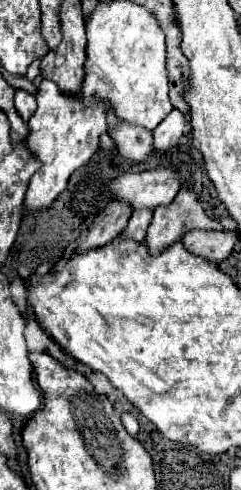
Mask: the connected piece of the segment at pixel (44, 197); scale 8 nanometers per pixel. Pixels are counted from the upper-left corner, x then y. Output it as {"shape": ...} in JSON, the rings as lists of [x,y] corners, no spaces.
{"shape":[[[42,79],[38,89],[38,109],[28,121],[30,133],[26,137],[26,149],[40,163],[40,169],[30,179],[24,199],[26,211],[50,207],[54,199],[66,189],[70,175],[92,157],[92,141],[98,141],[98,137],[106,133],[106,115],[102,105],[94,105],[94,101],[90,101],[90,105],[82,107],[78,101],[62,97],[62,93],[58,93],[58,87],[48,79]]]}

